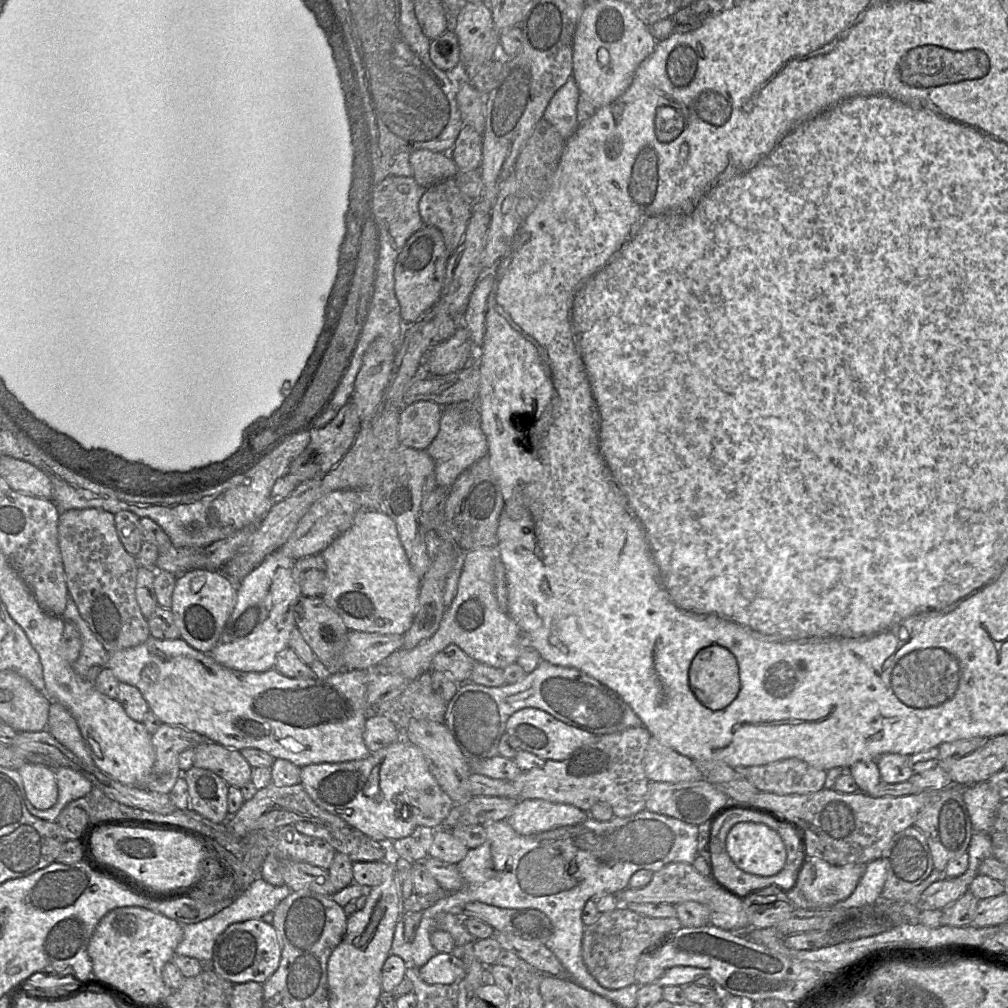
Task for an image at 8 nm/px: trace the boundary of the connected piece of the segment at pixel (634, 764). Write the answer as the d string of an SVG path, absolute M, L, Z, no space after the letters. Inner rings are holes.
M644 726L597 735L591 743L581 746L564 760L546 760L541 768L522 771L512 780L512 784L518 790L518 797L521 800L543 799L554 803L570 804L586 812L597 802L607 802L612 808L614 817L628 817L646 809L650 780L645 774L643 759L650 738L651 734Z

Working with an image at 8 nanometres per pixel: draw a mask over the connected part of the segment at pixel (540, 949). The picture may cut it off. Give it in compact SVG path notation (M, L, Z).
M496 930L492 936L499 942L502 949L515 953L520 959L544 973L559 978L569 978L563 965L545 944Z

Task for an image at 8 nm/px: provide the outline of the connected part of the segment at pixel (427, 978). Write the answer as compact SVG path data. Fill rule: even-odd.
M458 950L454 953L438 952L418 969L418 973L427 984L455 986L464 976L465 966Z

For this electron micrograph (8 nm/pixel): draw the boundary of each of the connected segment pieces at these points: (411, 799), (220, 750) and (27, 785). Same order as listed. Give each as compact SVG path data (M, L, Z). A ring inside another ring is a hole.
M405 737L365 759L304 766L300 784L319 807L386 844L420 828L441 828L453 806L431 774L420 748Z
M214 742L195 748L193 766L210 770L224 779L228 786L240 789L252 779L252 767L240 751Z
M25 763L17 772L27 799L36 809L46 810L56 803L58 788L53 768L45 764Z

